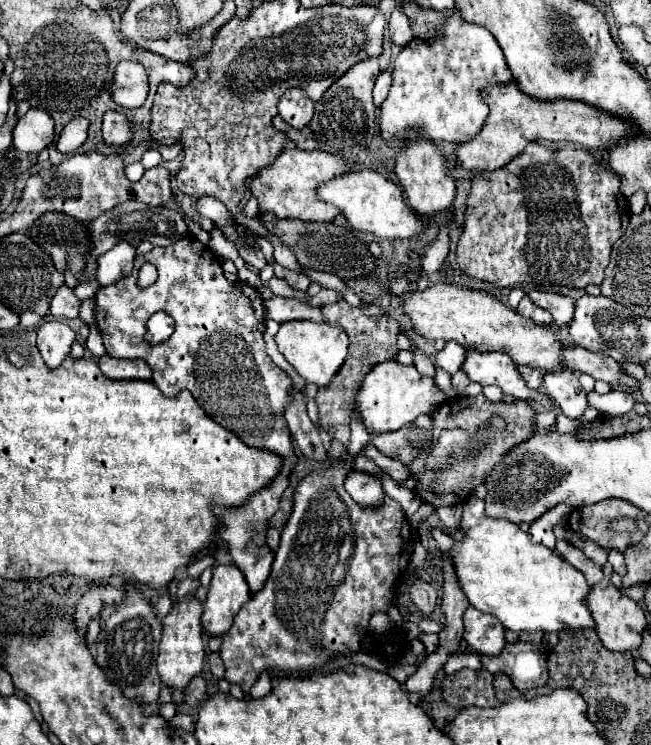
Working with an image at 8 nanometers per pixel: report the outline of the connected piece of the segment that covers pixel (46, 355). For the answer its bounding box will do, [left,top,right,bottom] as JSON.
[38,322,76,368]

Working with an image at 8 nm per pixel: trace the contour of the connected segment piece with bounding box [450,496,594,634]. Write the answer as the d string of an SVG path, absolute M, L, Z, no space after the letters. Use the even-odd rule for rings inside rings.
M470 496L462 502L462 530L466 532L466 542L456 542L450 554L450 560L454 562L460 586L464 594L468 596L470 604L486 614L492 614L500 620L500 624L506 630L512 632L562 632L562 630L582 630L582 628L594 628L594 620L590 614L590 608L586 606L588 592L592 586L588 584L586 576L580 574L576 568L572 568L564 558L560 558L554 550L534 544L528 540L528 536L518 528L518 524L512 524L504 518L488 518L484 516L484 500L478 496Z

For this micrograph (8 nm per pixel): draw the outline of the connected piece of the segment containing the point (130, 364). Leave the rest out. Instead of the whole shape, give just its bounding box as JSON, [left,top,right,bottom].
[100,354,152,380]

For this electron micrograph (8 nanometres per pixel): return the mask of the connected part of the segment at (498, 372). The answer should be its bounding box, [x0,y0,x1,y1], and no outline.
[460,348,554,410]

